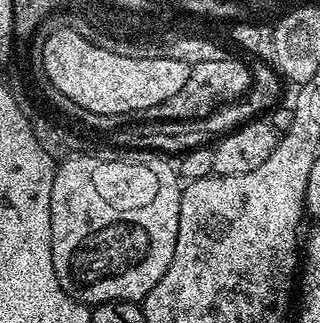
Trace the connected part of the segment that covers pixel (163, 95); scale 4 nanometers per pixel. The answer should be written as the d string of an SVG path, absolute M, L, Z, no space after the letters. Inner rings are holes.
M76 27L65 28L55 32L43 43L42 68L55 90L69 98L75 105L81 107L90 116L95 115L125 115L132 111L145 111L151 106L159 106L159 102L167 102L180 88L186 84L189 77L190 64L178 62L175 58L133 58L125 56L124 51L112 52L101 44L92 44Z

